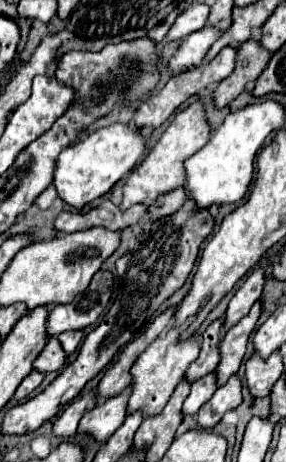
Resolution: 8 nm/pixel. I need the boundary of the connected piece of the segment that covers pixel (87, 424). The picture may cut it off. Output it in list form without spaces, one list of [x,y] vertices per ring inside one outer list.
[[[130,387],[120,395],[102,399],[92,411],[88,411],[78,427],[78,433],[88,433],[98,443],[104,443],[126,419],[126,403],[130,397]]]

